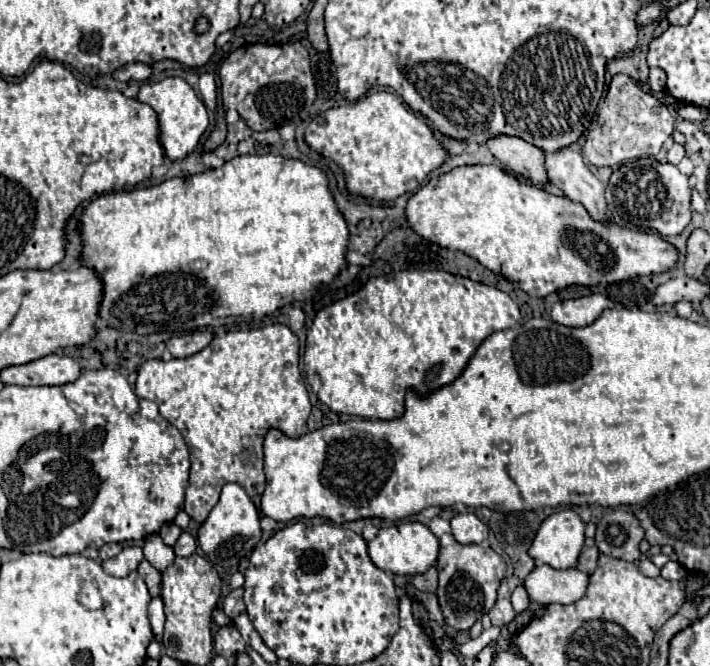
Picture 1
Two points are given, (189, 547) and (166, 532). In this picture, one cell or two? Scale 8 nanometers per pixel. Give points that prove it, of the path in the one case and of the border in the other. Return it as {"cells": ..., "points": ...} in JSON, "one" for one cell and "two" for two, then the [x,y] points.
{"cells":"two","points":[[173,547],[174,544],[176,544],[176,542],[178,541],[178,538],[182,535],[182,532],[184,531]]}

